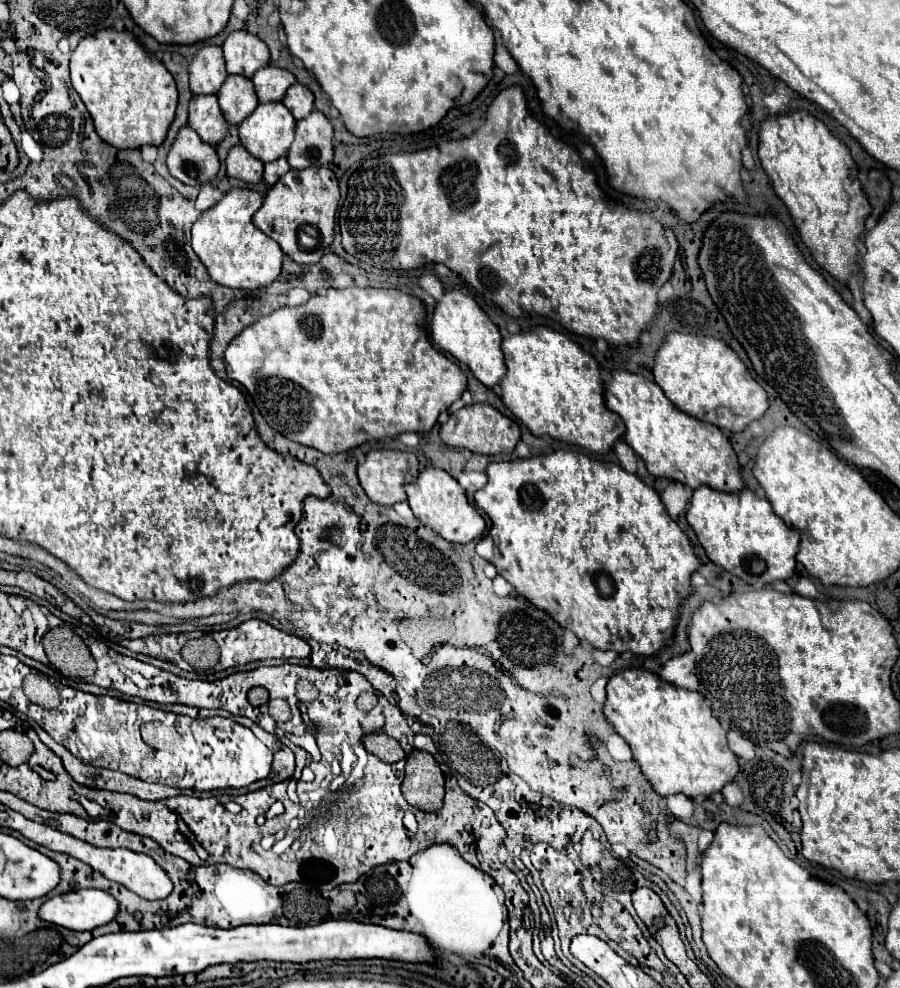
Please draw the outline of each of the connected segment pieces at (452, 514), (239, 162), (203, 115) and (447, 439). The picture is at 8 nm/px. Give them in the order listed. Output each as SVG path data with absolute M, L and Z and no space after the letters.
M433 467L423 469L419 473L417 481L405 485L405 491L407 491L407 501L409 501L413 515L423 525L431 527L437 535L445 537L447 541L465 545L485 531L483 517L475 511L473 505L469 505L469 499L465 495L465 491L459 487L459 483L443 469L433 469Z
M235 145L229 149L225 159L227 175L247 181L247 183L259 183L263 177L263 161L253 157L245 147Z
M193 95L189 101L189 125L209 145L219 143L225 137L227 121L215 95Z
M475 403L475 405L465 405L459 411L451 413L449 421L441 425L439 435L443 443L449 447L463 447L473 453L495 455L495 453L511 453L521 433L519 433L519 425L511 421L507 415L503 415L499 409L485 403Z

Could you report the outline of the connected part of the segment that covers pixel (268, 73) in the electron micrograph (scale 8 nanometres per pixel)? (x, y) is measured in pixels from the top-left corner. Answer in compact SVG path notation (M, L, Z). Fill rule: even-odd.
M267 65L267 67L259 69L251 77L251 81L255 85L255 93L257 93L259 101L281 101L287 87L295 83L295 77L287 69Z

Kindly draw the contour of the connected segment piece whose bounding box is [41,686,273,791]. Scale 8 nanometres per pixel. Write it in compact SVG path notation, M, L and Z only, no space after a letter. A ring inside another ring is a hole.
M67 686L62 687L60 698L57 709L53 709L53 713L45 713L41 727L87 765L115 769L147 783L163 783L193 791L227 787L241 789L269 777L271 773L273 753L253 735L253 731L233 719L191 719L158 710L158 718L153 721L165 725L165 751L155 751L139 735L141 723L151 721L151 707Z

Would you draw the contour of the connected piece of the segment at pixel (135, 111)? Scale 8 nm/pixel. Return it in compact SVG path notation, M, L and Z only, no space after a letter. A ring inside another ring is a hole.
M99 29L91 35L85 35L79 41L77 49L71 53L71 83L89 111L97 135L105 139L109 145L117 149L133 149L145 143L159 145L165 139L167 127L171 125L177 107L175 79L165 69L165 65L151 51L147 51L145 45L137 41L137 37L131 31Z

